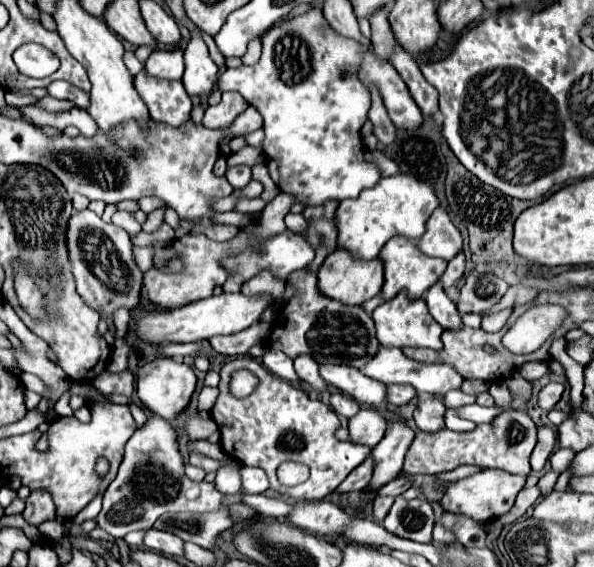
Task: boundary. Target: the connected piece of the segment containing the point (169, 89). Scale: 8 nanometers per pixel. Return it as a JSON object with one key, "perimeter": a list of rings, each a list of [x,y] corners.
{"perimeter":[[[143,69],[139,75],[133,77],[133,83],[139,97],[145,101],[149,115],[155,121],[179,127],[189,119],[193,103],[181,81],[151,77]]]}

